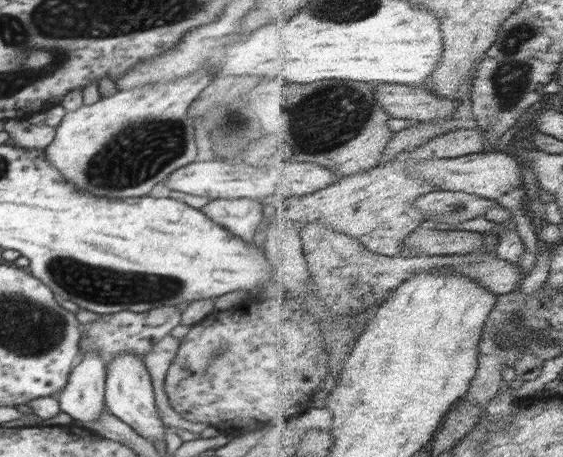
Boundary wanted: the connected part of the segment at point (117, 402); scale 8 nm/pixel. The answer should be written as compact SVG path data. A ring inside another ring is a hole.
M123 352L108 364L106 370L105 403L109 411L149 441L163 440L167 427L159 415L151 376L143 359L137 354Z

